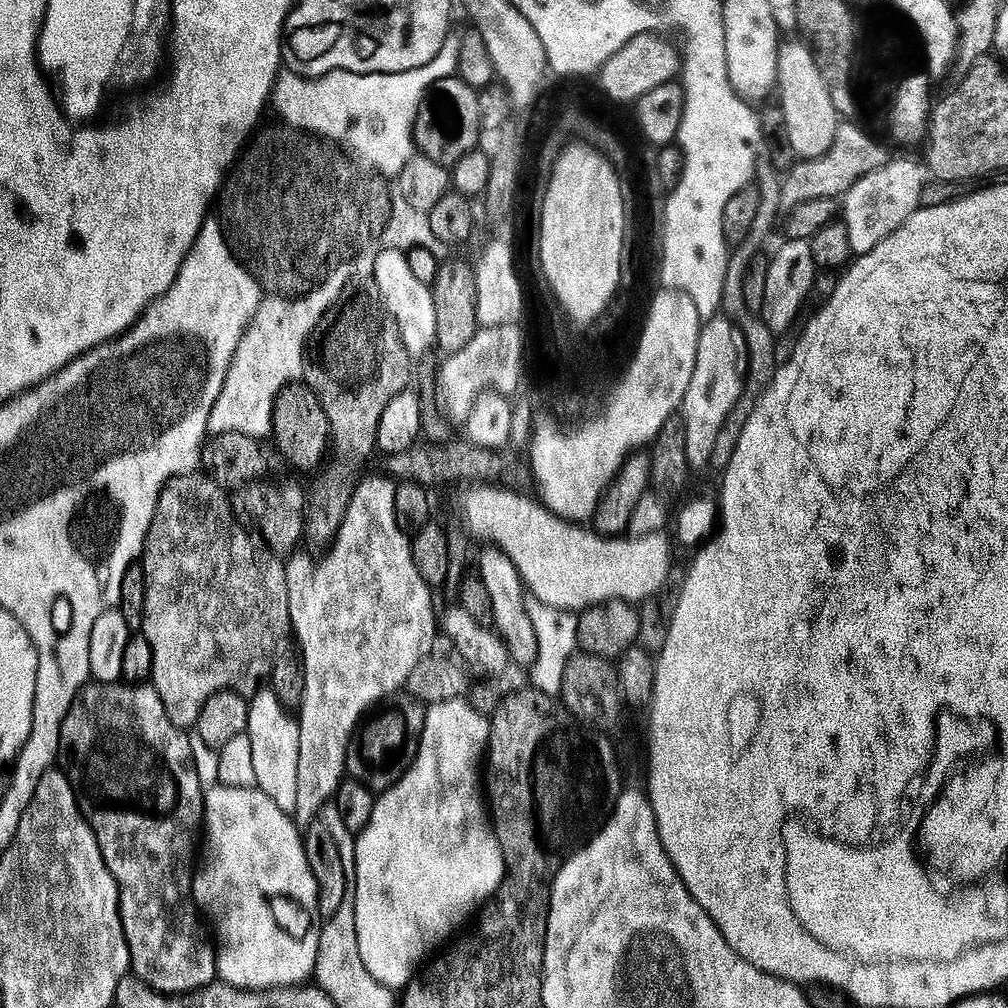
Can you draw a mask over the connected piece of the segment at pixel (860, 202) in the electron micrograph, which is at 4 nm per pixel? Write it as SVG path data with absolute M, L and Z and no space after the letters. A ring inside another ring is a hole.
M904 156L896 158L896 166L887 161L880 167L867 171L851 186L850 196L844 196L848 200L848 206L840 206L842 223L847 229L849 248L853 255L868 253L890 233L898 228L920 206L920 192L923 183L926 181L926 170L919 161L906 160Z

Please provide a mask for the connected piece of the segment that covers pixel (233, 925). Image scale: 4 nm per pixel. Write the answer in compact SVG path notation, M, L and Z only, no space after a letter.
M219 782L213 785L213 788L204 788L202 828L208 831L206 844L220 844L220 852L232 856L232 860L220 860L220 864L232 868L232 880L236 880L236 904L228 904L228 916L214 926L216 975L236 988L283 988L285 984L303 984L317 967L322 939L316 924L316 879L304 853L302 832L300 836L293 817L276 806L262 789L226 786Z

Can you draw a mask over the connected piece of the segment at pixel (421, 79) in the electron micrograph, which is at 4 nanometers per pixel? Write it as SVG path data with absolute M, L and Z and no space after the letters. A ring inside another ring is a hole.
M445 50L437 54L426 66L401 72L334 70L321 76L299 76L291 70L281 70L276 73L276 81L272 84L270 104L271 107L276 107L277 114L284 119L281 121L287 127L316 138L325 136L328 140L337 140L338 143L345 144L350 151L357 152L366 163L373 164L377 173L385 172L380 174L396 178L399 177L402 166L406 166L406 162L410 162L414 154L412 122L420 101L424 99L425 92L432 87L434 81L443 76L453 75L456 66L457 57L451 51Z

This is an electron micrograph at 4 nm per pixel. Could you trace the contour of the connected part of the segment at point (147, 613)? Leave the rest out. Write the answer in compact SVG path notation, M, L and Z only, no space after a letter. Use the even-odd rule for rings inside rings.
M194 471L185 472L182 476L175 476L164 485L156 503L156 514L152 518L152 525L148 527L148 532L144 535L144 551L142 553L142 561L144 560L144 617L140 620L139 631L146 638L146 642L150 642L150 650L154 654L150 683L153 688L158 690L158 698L162 698L162 706L166 710L170 722L174 722L174 726L185 730L191 729L195 725L202 706L215 692L232 689L241 692L241 695L246 698L254 696L263 685L261 684L262 680L267 679L277 660L284 654L282 652L288 642L291 643L294 634L289 612L285 561L279 560L276 557L279 555L265 544L259 535L251 536L243 526L245 527L236 513L232 511L229 493L221 488L211 476Z

